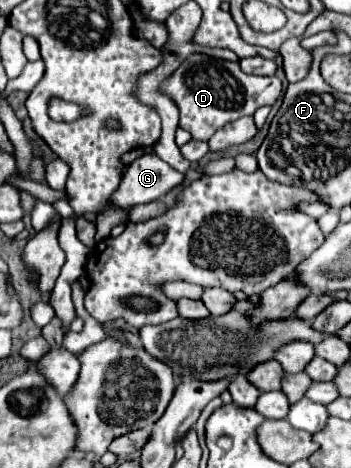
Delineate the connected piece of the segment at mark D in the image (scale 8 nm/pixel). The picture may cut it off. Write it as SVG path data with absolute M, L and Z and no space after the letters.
M192 54L170 80L164 82L162 90L176 100L180 108L180 128L188 130L194 140L208 140L226 122L252 116L262 106L272 106L282 94L282 80L276 76L250 76L240 70L238 62Z

